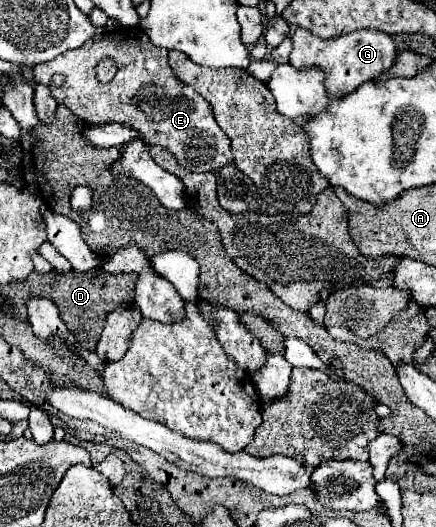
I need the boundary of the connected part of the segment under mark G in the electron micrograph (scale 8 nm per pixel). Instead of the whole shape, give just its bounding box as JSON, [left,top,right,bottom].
[289,28,397,96]

